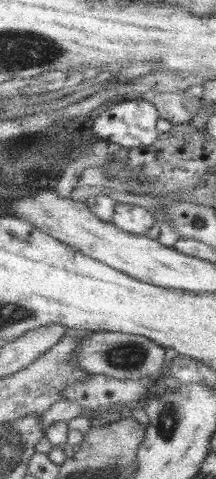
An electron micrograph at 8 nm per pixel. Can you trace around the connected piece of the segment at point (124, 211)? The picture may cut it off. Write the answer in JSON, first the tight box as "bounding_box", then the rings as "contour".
{"bounding_box":[112,203,157,236],"contour":[[[117,203],[114,207],[112,222],[125,231],[147,236],[157,223],[155,216],[148,209],[139,205]]]}

